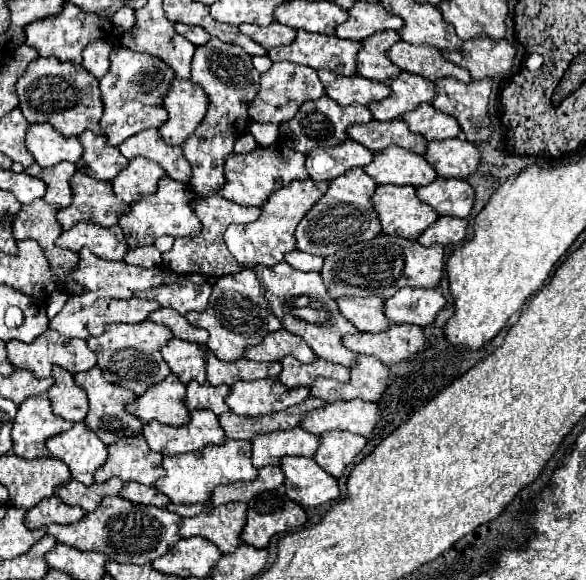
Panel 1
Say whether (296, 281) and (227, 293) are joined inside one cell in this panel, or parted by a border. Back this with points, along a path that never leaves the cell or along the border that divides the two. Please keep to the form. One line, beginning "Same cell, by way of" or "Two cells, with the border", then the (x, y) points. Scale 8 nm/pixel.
Two cells, with the border (253, 268), (258, 280), (261, 282), (264, 296), (269, 302), (271, 311), (278, 320), (283, 322), (283, 329)

